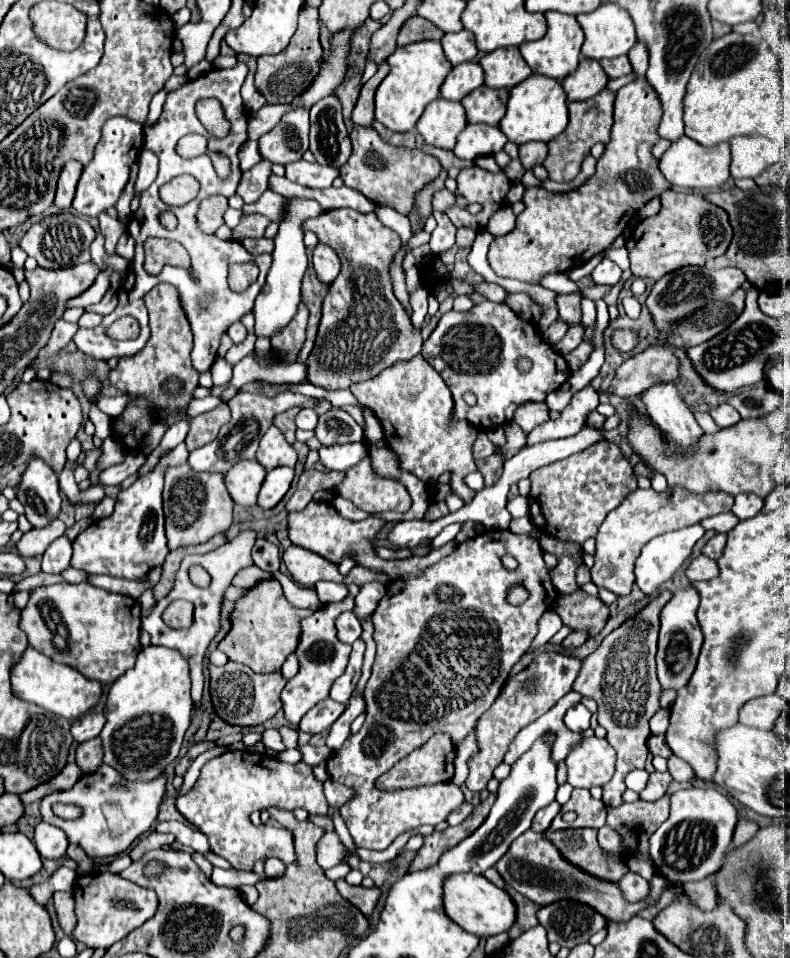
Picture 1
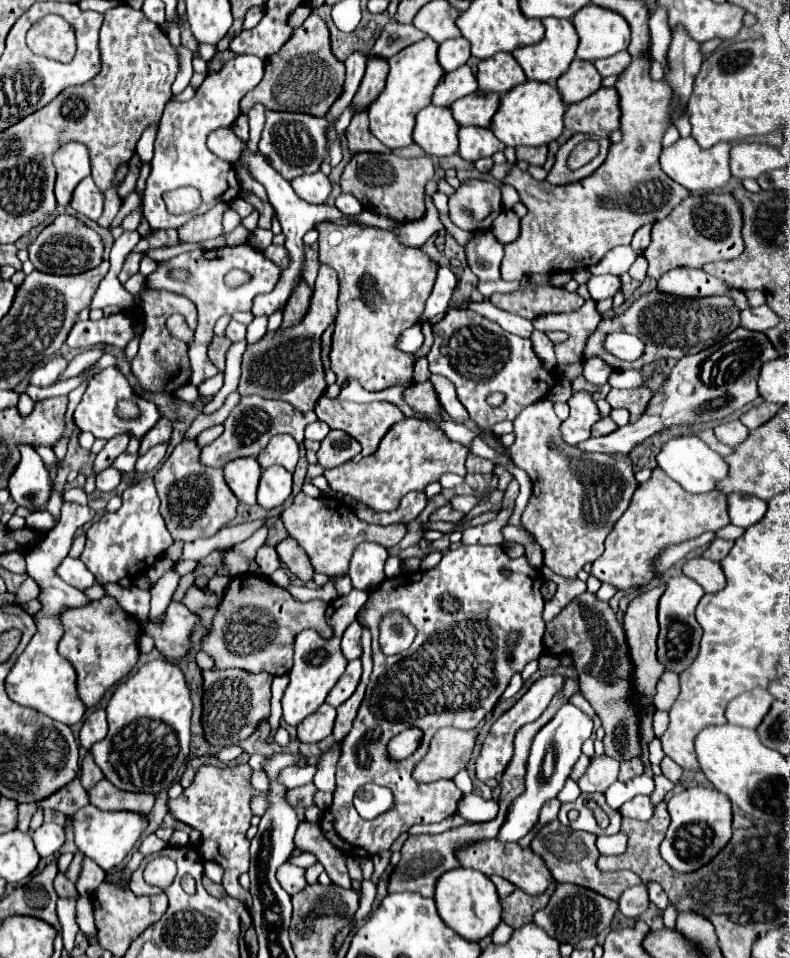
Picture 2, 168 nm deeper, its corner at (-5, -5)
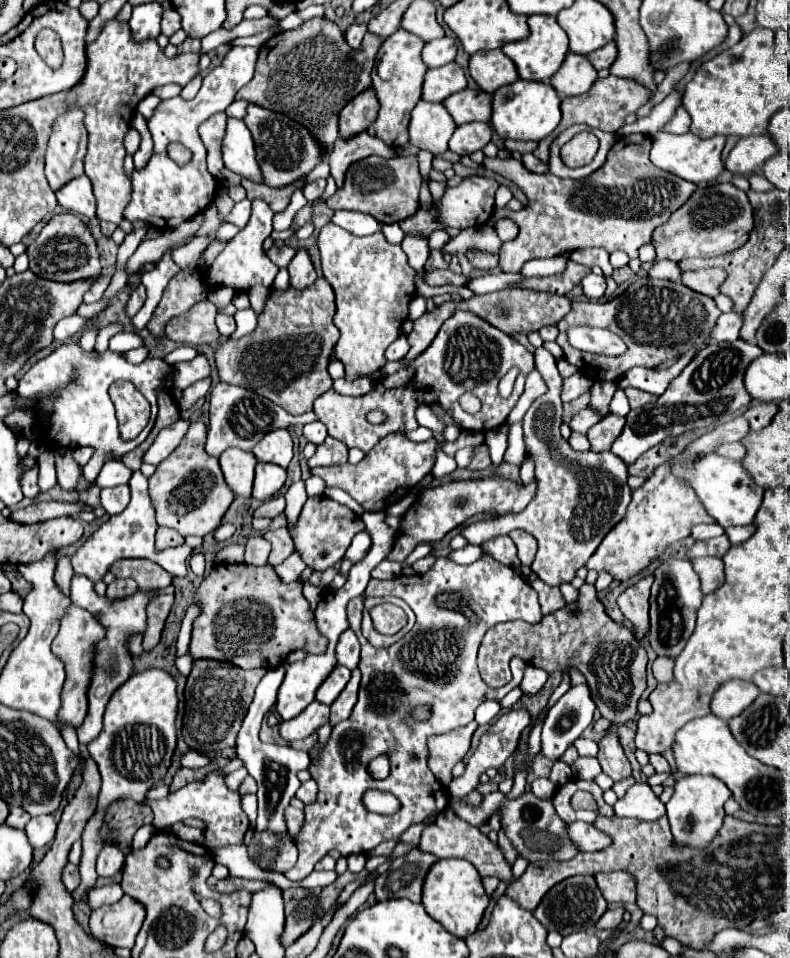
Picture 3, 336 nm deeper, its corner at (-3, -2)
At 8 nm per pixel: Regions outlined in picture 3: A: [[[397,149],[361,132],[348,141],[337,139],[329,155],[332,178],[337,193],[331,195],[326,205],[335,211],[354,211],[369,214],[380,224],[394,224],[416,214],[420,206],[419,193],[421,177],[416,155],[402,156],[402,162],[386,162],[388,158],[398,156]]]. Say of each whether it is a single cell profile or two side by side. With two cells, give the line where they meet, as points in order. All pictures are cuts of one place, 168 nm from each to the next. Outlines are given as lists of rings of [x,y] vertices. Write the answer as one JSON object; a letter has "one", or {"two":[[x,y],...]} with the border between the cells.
{"A":{"two":[[386,159],[378,155],[369,155],[356,161],[345,171],[343,183],[337,189]]}}

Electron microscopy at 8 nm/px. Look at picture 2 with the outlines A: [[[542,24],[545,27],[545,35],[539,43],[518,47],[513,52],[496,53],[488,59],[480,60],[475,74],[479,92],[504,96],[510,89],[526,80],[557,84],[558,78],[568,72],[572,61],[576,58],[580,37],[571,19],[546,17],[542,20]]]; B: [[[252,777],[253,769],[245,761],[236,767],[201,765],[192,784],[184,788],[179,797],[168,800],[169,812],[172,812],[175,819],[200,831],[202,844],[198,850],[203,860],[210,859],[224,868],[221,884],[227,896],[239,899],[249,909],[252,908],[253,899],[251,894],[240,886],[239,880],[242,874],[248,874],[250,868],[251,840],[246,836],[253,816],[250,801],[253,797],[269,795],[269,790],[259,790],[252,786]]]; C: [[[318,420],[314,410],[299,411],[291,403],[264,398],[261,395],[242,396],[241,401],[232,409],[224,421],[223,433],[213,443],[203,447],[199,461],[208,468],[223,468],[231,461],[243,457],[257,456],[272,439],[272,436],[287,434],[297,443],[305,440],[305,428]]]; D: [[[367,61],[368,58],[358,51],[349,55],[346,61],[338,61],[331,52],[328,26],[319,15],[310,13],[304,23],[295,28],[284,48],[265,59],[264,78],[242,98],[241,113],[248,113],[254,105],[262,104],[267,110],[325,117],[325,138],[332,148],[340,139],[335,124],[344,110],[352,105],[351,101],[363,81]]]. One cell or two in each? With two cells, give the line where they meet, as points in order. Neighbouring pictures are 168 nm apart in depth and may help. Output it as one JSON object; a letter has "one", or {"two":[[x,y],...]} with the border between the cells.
{"A":{"two":[[512,52],[511,54],[527,79]]},"B":"one","C":"one","D":{"two":[[343,62],[344,79],[336,98],[324,113],[325,116]]}}

